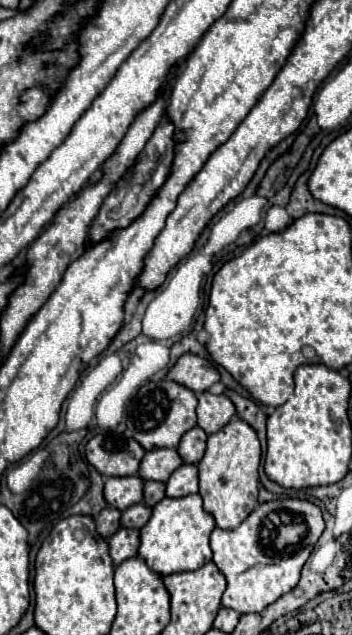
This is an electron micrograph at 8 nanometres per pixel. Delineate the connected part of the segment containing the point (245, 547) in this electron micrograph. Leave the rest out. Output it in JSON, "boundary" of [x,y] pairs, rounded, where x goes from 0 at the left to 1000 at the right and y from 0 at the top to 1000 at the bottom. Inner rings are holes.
{"boundary":[[[847,784],[750,791],[665,835],[608,831],[597,841],[602,882],[642,910],[631,954],[676,967],[744,964],[801,935],[824,932],[847,920],[852,898],[915,838],[920,819],[909,800]]]}

